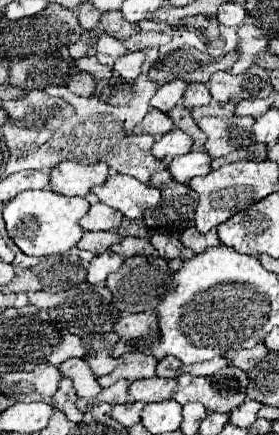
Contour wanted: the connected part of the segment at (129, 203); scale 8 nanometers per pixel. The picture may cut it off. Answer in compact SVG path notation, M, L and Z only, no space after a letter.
M112 174L102 186L94 186L92 198L116 208L126 218L140 220L142 214L160 202L160 190L126 174Z

